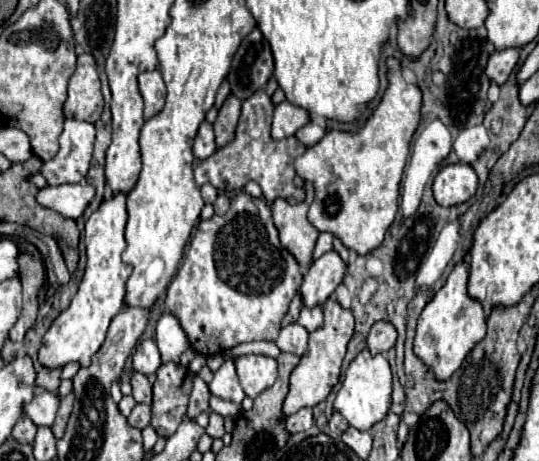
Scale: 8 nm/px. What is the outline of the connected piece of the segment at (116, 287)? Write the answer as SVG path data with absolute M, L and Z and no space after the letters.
M119 193L101 203L101 207L87 219L85 225L85 245L87 245L87 267L79 283L79 291L71 299L71 305L51 323L49 331L43 335L39 349L39 363L47 369L59 369L67 363L79 363L89 367L93 353L103 345L105 333L111 319L123 309L125 281L129 277L129 265L121 261L125 251L125 195Z

